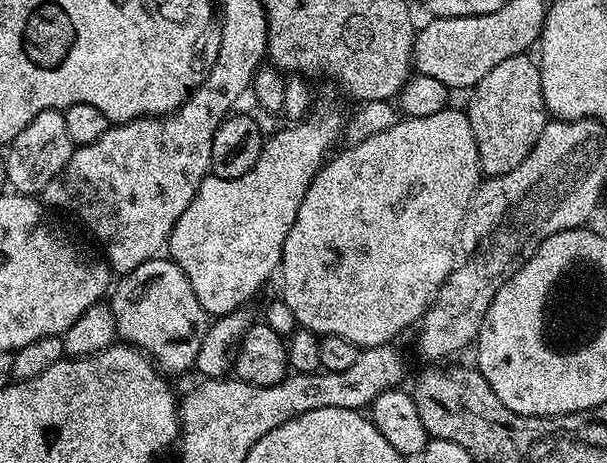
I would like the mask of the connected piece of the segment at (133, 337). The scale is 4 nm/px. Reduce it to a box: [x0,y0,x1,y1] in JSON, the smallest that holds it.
[108,258,208,373]

